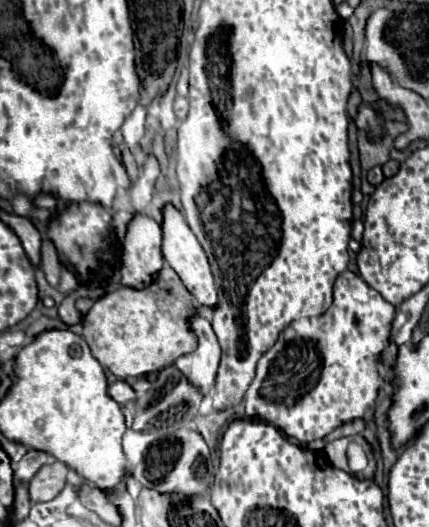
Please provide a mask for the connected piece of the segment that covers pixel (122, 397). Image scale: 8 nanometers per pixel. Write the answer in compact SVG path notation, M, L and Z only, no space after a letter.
M118 380L108 386L108 396L112 396L112 400L116 400L118 404L128 404L136 398L136 392L124 380Z

